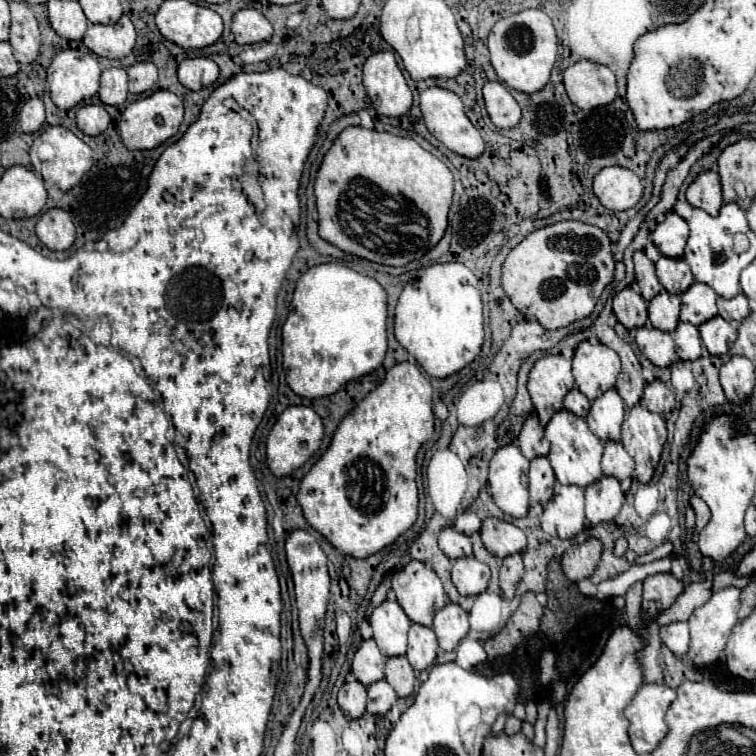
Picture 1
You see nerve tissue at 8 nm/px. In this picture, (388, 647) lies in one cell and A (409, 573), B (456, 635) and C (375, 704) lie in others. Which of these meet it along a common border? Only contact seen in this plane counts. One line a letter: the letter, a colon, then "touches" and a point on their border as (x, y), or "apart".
A: touches (401, 606)
B: apart
C: apart

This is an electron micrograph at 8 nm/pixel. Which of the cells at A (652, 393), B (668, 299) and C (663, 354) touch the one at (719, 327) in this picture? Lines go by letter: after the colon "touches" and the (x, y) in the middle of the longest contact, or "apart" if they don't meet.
A: apart
B: apart
C: apart

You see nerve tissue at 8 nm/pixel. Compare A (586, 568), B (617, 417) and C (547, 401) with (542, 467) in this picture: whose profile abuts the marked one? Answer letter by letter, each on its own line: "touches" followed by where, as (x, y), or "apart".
A: apart
B: apart
C: apart

